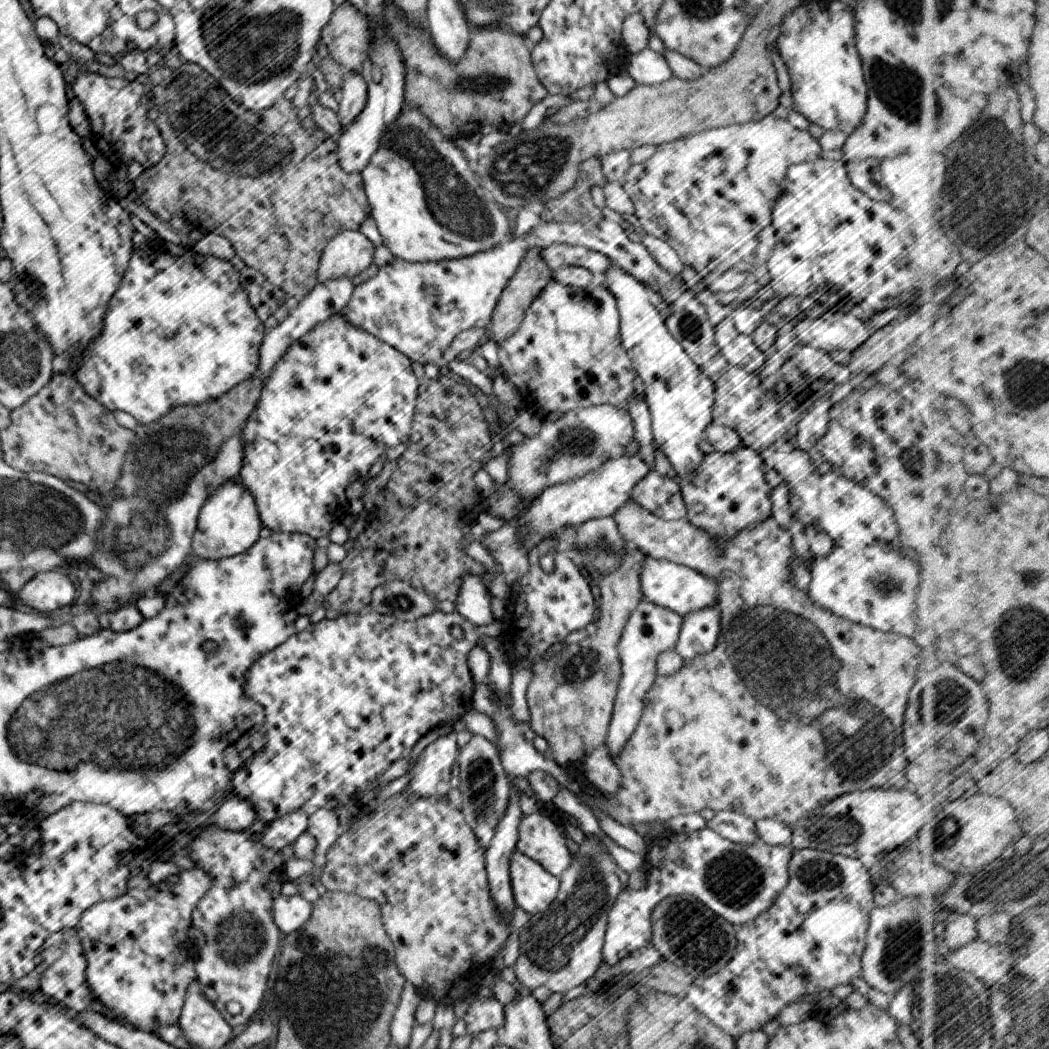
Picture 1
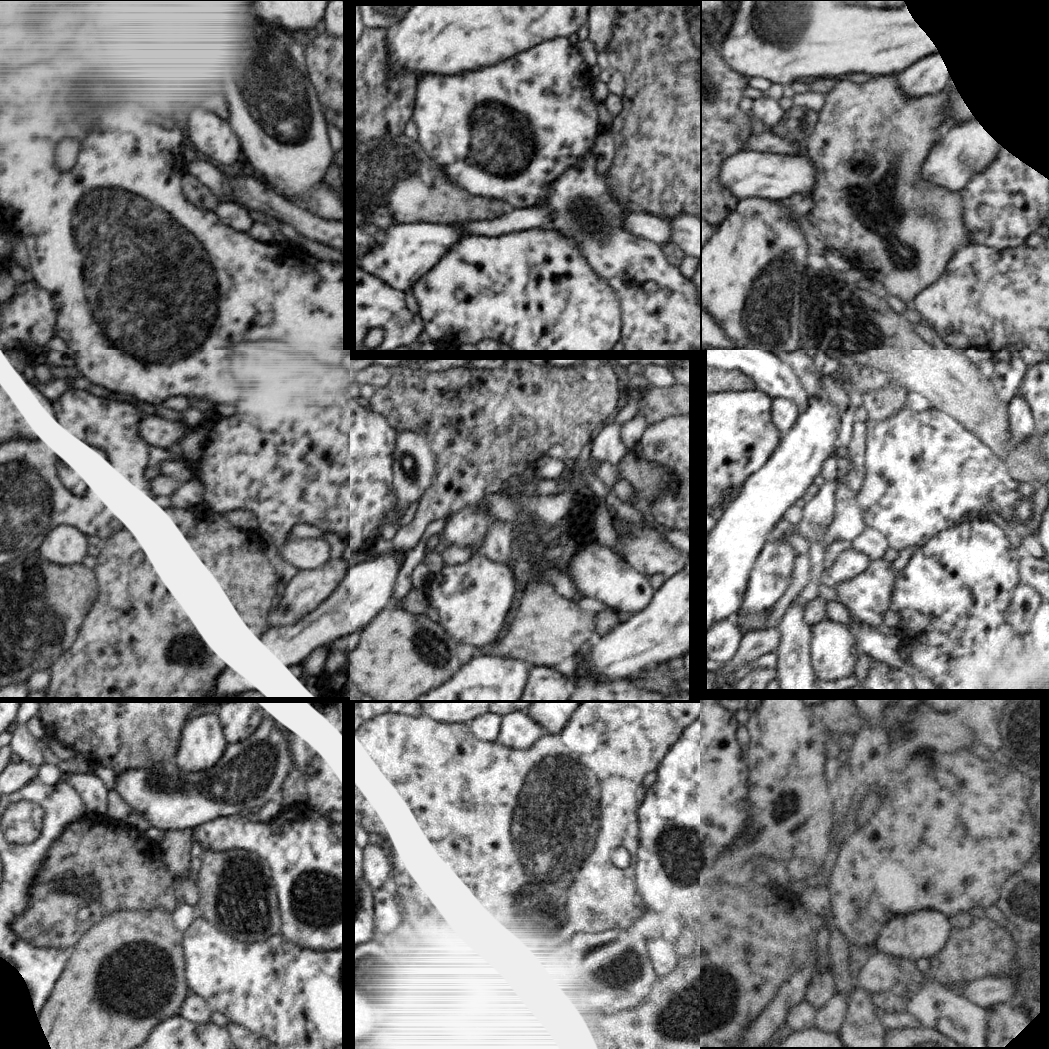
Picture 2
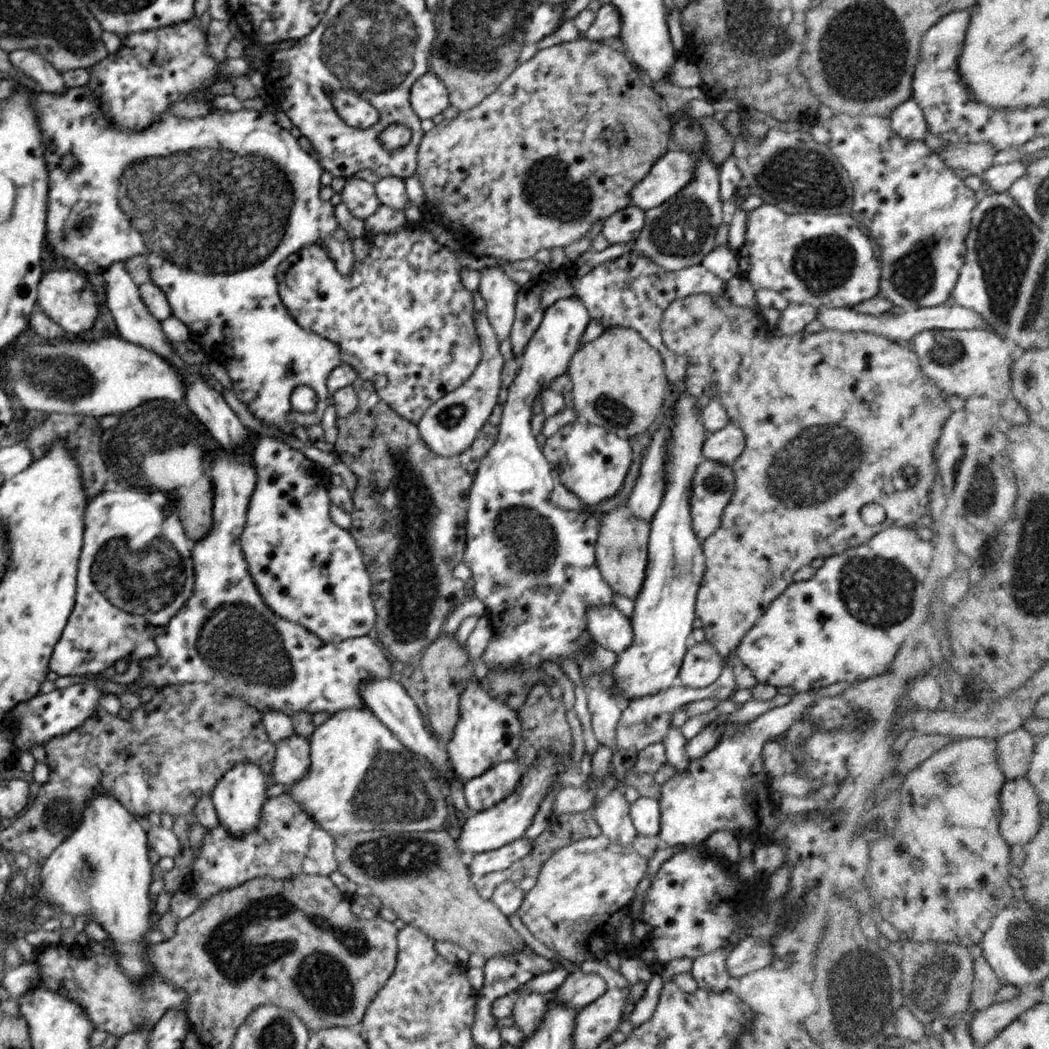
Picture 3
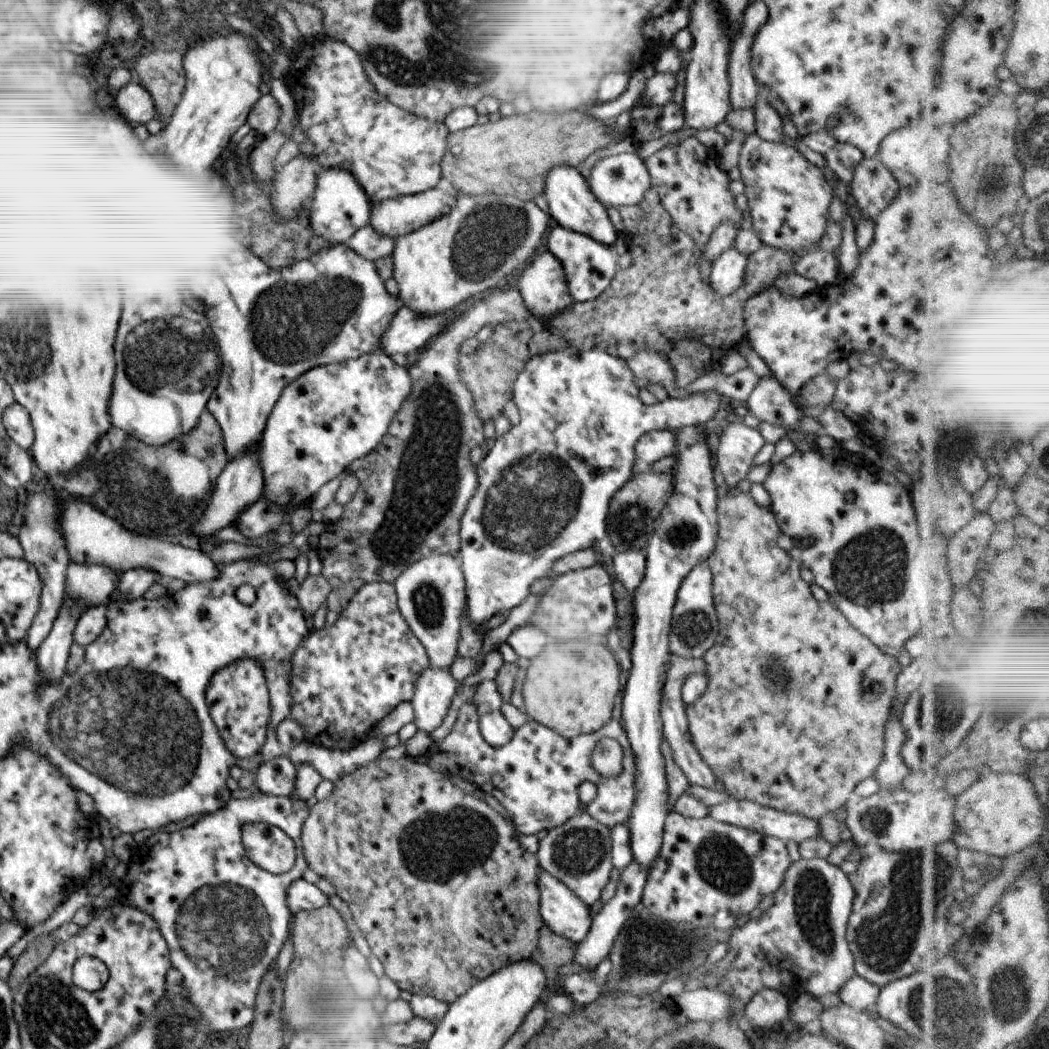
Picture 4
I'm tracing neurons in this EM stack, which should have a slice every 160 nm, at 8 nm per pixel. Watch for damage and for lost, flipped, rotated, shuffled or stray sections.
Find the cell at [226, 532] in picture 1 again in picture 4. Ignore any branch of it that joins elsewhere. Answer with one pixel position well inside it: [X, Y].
[273, 325]

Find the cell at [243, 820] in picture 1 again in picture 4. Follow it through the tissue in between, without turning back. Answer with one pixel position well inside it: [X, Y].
[277, 777]

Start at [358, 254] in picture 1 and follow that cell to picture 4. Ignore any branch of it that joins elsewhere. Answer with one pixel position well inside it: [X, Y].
[399, 216]

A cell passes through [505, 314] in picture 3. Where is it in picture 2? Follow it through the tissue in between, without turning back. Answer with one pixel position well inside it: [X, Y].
[301, 554]

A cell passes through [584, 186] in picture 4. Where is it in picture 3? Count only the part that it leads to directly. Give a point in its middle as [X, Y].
[505, 822]

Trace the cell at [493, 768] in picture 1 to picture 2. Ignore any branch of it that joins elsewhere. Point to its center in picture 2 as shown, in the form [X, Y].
[307, 592]

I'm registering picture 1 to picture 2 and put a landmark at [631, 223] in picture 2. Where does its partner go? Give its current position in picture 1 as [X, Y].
[322, 290]

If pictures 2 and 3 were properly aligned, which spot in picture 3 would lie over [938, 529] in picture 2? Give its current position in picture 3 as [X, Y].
[646, 896]

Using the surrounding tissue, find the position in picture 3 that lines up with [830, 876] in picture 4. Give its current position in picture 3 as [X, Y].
[925, 288]

